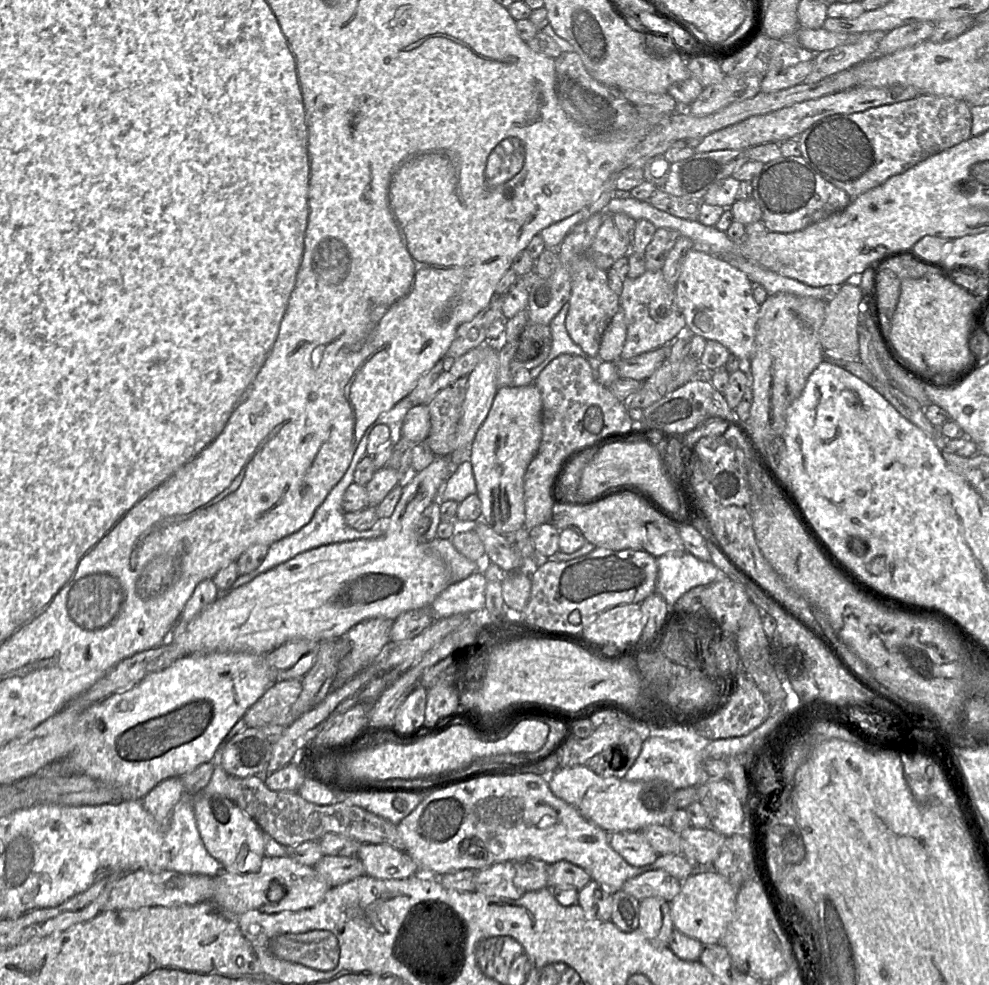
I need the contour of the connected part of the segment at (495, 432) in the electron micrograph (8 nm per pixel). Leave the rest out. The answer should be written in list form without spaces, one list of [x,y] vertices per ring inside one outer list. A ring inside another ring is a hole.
[[[534,383],[498,388],[490,411],[470,449],[482,519],[495,532],[506,536],[524,527],[524,474],[542,439],[542,399]]]

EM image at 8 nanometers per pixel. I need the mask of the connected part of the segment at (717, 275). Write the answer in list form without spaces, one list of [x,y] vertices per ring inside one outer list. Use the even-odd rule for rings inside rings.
[[[692,249],[683,260],[675,293],[692,334],[721,343],[740,360],[750,360],[761,305],[755,301],[751,281],[742,271],[721,258]]]

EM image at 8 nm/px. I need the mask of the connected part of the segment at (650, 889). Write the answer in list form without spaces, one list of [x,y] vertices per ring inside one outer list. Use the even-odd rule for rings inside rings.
[[[651,870],[628,879],[621,890],[641,901],[658,897],[670,903],[680,892],[682,881],[663,870]]]

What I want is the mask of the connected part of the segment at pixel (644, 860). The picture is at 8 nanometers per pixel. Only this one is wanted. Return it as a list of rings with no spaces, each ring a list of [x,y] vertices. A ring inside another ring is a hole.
[[[642,831],[608,833],[608,843],[626,862],[635,867],[649,865],[658,857]]]

